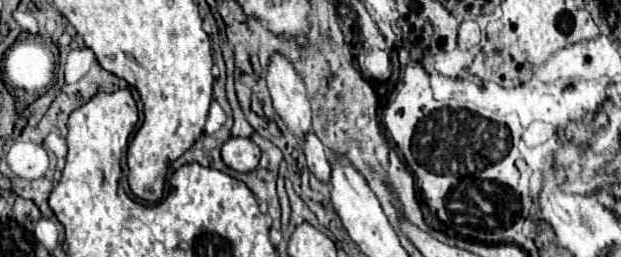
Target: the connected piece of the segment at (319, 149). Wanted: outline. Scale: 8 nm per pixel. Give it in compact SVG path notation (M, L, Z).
M308 131L302 139L302 149L304 149L304 155L306 155L306 161L308 161L308 169L320 179L320 181L328 181L330 177L330 163L328 163L328 157L326 157L326 151L324 151L324 145L320 143L320 139Z

